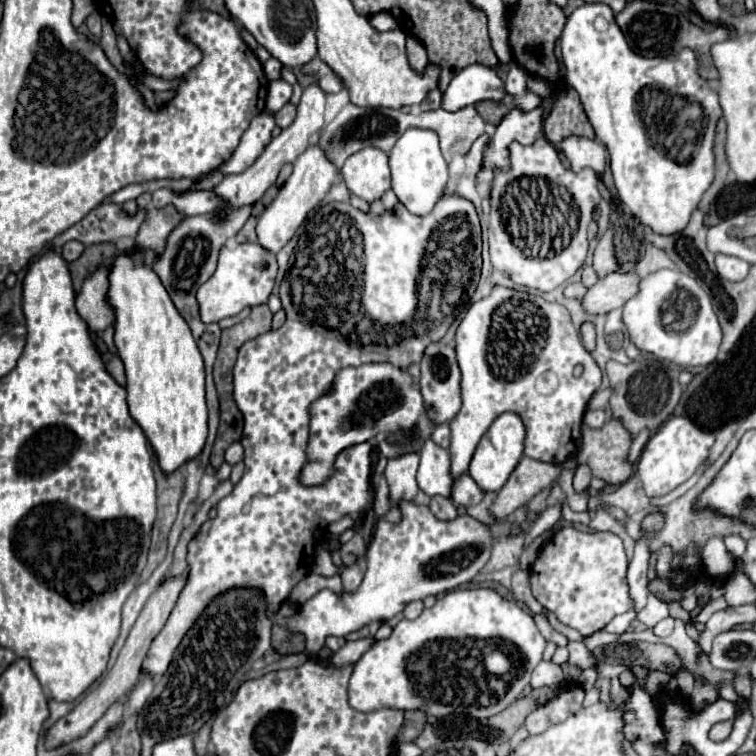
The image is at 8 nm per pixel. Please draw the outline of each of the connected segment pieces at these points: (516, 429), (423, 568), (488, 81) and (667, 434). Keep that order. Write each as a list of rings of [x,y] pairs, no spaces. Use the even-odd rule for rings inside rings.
[[[515,413],[499,415],[493,421],[493,425],[487,429],[487,433],[481,437],[467,473],[485,493],[499,491],[505,485],[507,477],[511,475],[511,471],[515,469],[515,465],[523,457],[523,439],[525,439],[525,427],[523,427],[519,415],[515,415]]]
[[[385,475],[373,479],[377,515],[375,533],[367,549],[365,579],[355,593],[343,593],[337,597],[331,589],[319,591],[313,599],[299,605],[297,613],[289,621],[293,633],[303,633],[307,639],[309,655],[317,655],[327,635],[343,637],[351,631],[369,625],[371,621],[389,621],[409,601],[425,599],[427,595],[441,595],[463,583],[469,583],[489,561],[497,537],[491,527],[473,519],[471,515],[457,515],[451,521],[439,521],[429,507],[413,501],[399,501],[401,521],[391,523],[385,519],[389,509],[389,489]]]
[[[469,65],[451,79],[449,89],[443,93],[441,107],[457,111],[477,101],[501,101],[505,97],[505,81],[499,77],[497,69],[487,69],[487,65]]]
[[[684,416],[671,417],[651,439],[647,441],[639,463],[637,463],[637,475],[641,479],[643,491],[649,497],[661,497],[673,491],[677,485],[685,483],[699,463],[703,463],[709,455],[709,449],[716,439],[715,431],[701,429],[693,420]]]

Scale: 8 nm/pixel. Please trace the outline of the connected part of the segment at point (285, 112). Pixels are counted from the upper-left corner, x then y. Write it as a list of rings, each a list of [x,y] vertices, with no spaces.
[[[287,103],[287,105],[285,105],[285,107],[275,115],[277,125],[279,125],[281,129],[289,127],[289,125],[295,121],[295,113],[297,113],[297,107],[295,107],[293,103]]]

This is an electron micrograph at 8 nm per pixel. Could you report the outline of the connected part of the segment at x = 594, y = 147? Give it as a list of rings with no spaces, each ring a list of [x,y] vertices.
[[[567,137],[567,141],[561,141],[561,151],[575,171],[591,167],[595,173],[601,175],[607,167],[607,149],[595,139]]]

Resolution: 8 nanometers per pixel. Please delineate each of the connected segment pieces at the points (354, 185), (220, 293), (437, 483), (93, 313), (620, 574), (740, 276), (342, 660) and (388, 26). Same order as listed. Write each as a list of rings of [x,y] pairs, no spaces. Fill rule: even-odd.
[[[367,147],[351,155],[341,173],[349,191],[365,201],[379,201],[383,193],[391,189],[387,155],[375,147]]]
[[[241,243],[235,249],[223,247],[219,253],[219,263],[209,281],[197,289],[199,313],[203,323],[219,323],[225,317],[239,315],[245,307],[255,307],[267,303],[277,275],[275,255],[261,249],[257,243]]]
[[[425,439],[421,449],[421,463],[417,471],[417,483],[421,491],[427,495],[451,495],[451,459],[449,451],[433,443],[433,439]]]
[[[109,267],[91,273],[91,277],[85,279],[81,293],[77,295],[77,313],[87,323],[91,333],[101,333],[115,319],[111,307],[105,303],[105,293],[109,287],[107,273]]]
[[[563,527],[533,563],[531,591],[563,625],[577,629],[581,635],[591,635],[601,631],[615,615],[635,607],[627,589],[627,565],[629,561],[617,535],[607,531],[583,533]]]
[[[717,255],[715,267],[717,267],[719,277],[723,277],[727,281],[743,281],[751,269],[751,265],[747,261],[737,259],[737,257],[729,257],[729,255]]]
[[[369,636],[365,639],[347,641],[337,652],[333,654],[330,663],[337,667],[344,667],[356,663],[359,658],[373,645],[375,638]]]
[[[377,13],[371,17],[371,25],[379,31],[391,31],[391,29],[397,29],[397,21],[389,15],[389,13]]]

